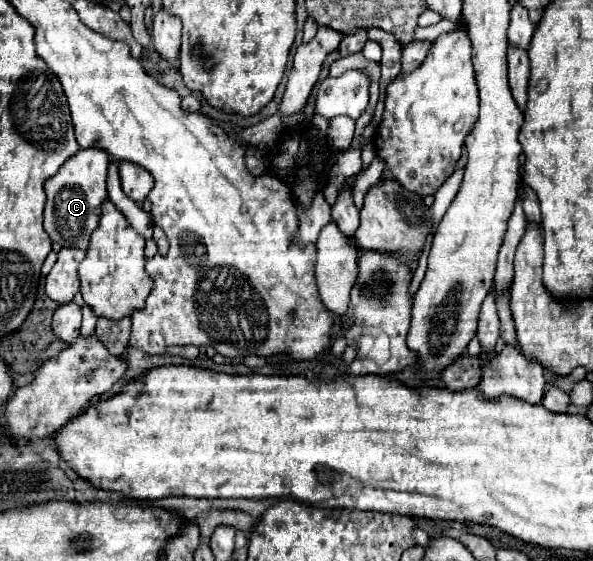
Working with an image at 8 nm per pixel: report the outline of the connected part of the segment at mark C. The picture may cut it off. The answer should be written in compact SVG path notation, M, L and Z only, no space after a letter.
M81 149L45 183L47 203L45 203L45 231L61 247L75 247L87 251L91 233L97 229L101 217L101 205L107 201L107 165L109 155L103 149Z

